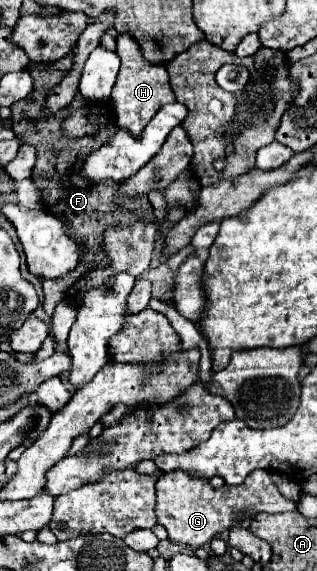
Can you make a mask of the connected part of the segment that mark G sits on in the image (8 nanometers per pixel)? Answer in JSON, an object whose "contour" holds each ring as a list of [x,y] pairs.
{"contour":[[[254,470],[246,476],[246,480],[238,486],[222,486],[214,490],[208,480],[196,480],[194,476],[188,476],[186,472],[168,472],[158,478],[156,482],[156,516],[158,524],[162,524],[168,530],[168,538],[190,546],[190,548],[200,548],[202,544],[210,542],[216,534],[222,530],[228,530],[232,520],[236,518],[236,512],[248,510],[254,514],[258,512],[268,512],[268,514],[278,514],[278,512],[290,512],[296,510],[296,504],[292,500],[286,500],[268,470]]]}

